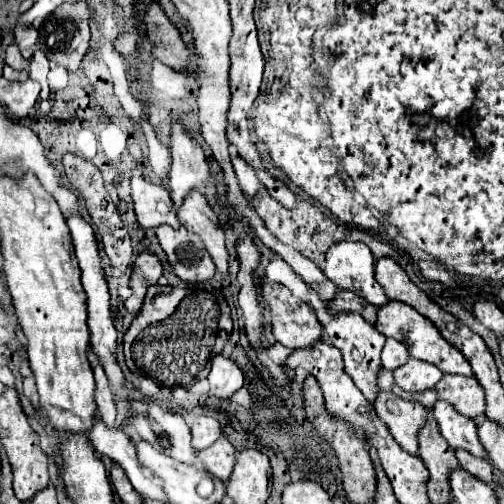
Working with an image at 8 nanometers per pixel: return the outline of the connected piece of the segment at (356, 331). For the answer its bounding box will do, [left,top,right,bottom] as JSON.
[318,313,386,403]

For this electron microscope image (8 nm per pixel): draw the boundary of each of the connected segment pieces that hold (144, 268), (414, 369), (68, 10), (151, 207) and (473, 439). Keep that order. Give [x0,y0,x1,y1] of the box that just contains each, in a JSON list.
[[124,253,162,313],[394,359,442,391],[38,3,90,71],[132,175,180,229],[434,401,488,459]]

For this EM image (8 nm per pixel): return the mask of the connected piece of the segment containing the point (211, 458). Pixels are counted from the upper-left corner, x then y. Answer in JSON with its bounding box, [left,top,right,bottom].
[198,437,236,481]

